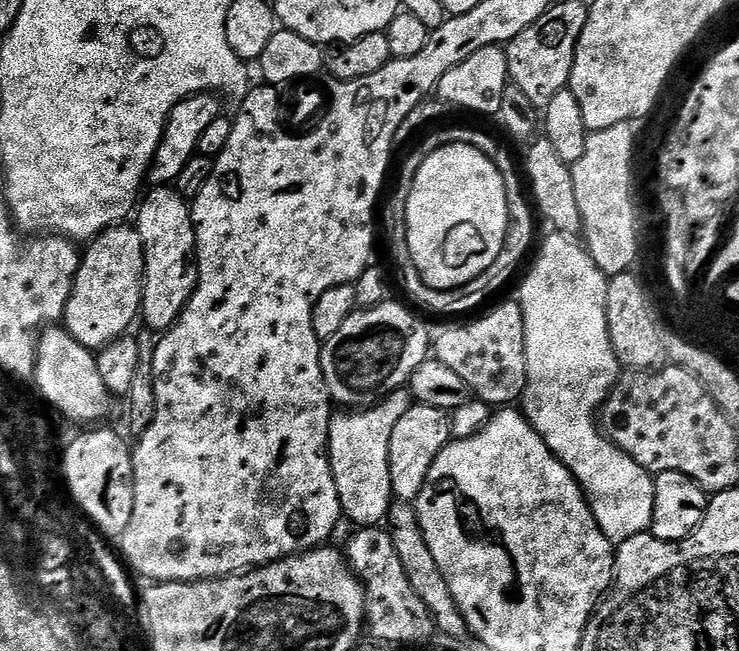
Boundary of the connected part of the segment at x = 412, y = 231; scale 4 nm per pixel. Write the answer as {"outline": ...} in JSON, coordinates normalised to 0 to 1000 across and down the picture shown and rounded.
{"outline":[[[605,221],[582,237],[566,255],[566,267],[555,278],[552,307],[545,309],[552,343],[552,376],[568,425],[594,449],[627,444],[643,433],[664,406],[671,404],[687,358],[687,306],[685,280],[674,267],[674,255],[635,221]]]}

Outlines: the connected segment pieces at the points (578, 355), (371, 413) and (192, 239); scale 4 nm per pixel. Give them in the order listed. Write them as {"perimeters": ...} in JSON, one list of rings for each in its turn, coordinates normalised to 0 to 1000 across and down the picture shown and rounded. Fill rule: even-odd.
{"perimeters":[[[[769,359],[746,361],[737,366],[736,376],[731,381],[731,395],[716,415],[701,456],[709,484],[709,536],[714,558],[714,585],[709,594],[706,631],[733,679],[744,685],[747,696],[785,742],[815,820],[820,820],[829,837],[838,839],[847,833],[847,826],[858,826],[881,813],[888,740],[884,727],[863,716],[863,710],[858,710],[853,697],[828,680],[809,650],[809,634],[821,614],[823,604],[832,596],[834,585],[842,576],[842,561],[828,536],[820,495],[824,425],[809,415],[789,373],[778,375],[774,370],[778,367]]],[[[556,601],[526,602],[513,621],[491,630],[460,630],[444,656],[444,702],[457,747],[460,783],[487,811],[514,808],[525,797],[533,763],[528,747],[528,670],[544,636],[559,624]]],[[[211,286],[200,303],[196,300],[187,313],[187,330],[181,349],[195,373],[195,458],[192,462],[192,492],[206,504],[226,507],[237,498],[249,479],[254,461],[263,452],[271,416],[265,413],[265,347],[260,341],[260,321],[256,309],[249,306],[233,286]]]]}

